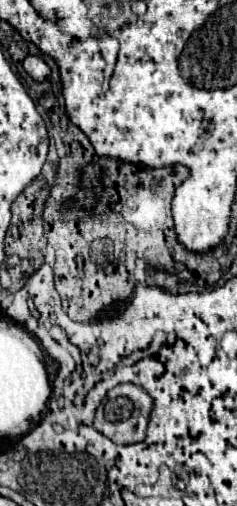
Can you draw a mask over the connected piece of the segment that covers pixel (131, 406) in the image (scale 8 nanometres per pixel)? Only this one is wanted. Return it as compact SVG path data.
M118 384L102 400L102 404L96 412L96 418L94 418L94 428L102 436L110 438L114 444L138 444L146 438L146 426L148 426L150 410L152 410L152 400L140 386Z

